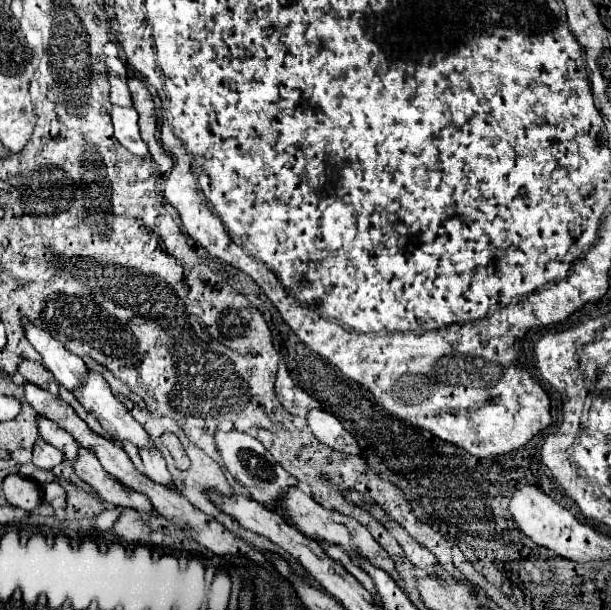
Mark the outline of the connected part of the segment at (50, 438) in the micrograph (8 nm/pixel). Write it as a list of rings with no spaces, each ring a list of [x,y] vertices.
[[[38,417],[38,433],[46,443],[60,449],[64,453],[64,457],[74,463],[74,459],[78,457],[80,445],[70,435],[66,435],[66,431],[62,431],[54,421],[50,421],[46,417]]]

